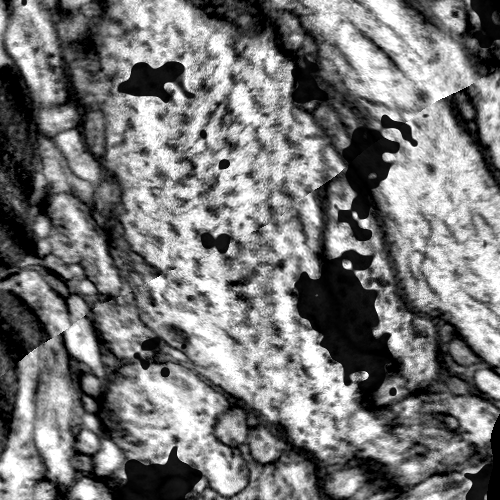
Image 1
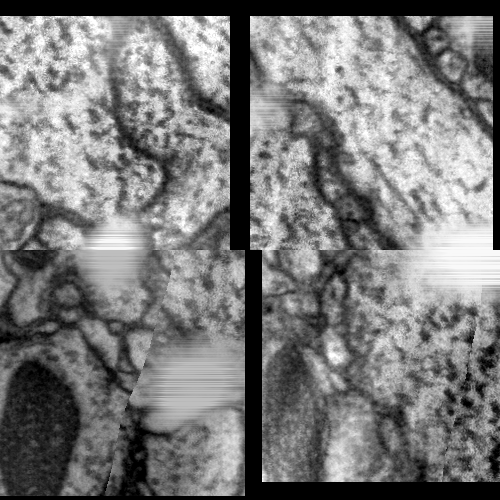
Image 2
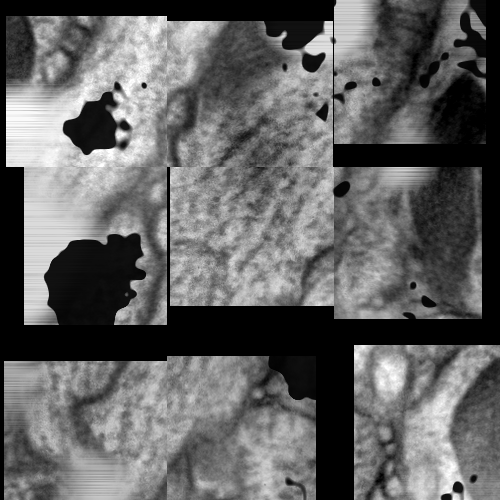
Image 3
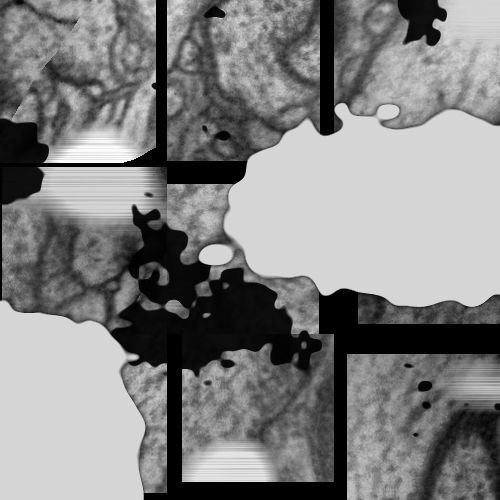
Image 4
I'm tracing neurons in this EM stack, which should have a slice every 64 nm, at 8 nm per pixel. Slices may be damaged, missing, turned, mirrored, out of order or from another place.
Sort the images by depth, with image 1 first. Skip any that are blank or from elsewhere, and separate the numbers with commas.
1, 3, 2, 4

